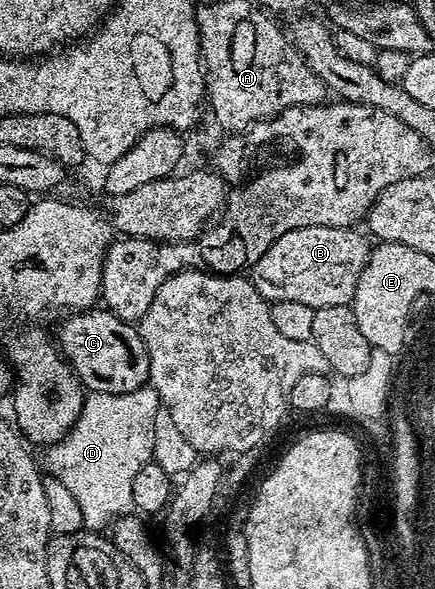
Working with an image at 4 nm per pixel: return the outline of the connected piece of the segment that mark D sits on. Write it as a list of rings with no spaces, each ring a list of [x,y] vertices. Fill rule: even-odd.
[[[152,386],[119,395],[90,393],[85,397],[83,410],[71,432],[46,447],[44,469],[50,477],[59,479],[77,500],[86,531],[104,531],[110,527],[111,521],[134,509],[131,485],[143,465],[152,461],[155,414],[159,406],[158,392]]]

